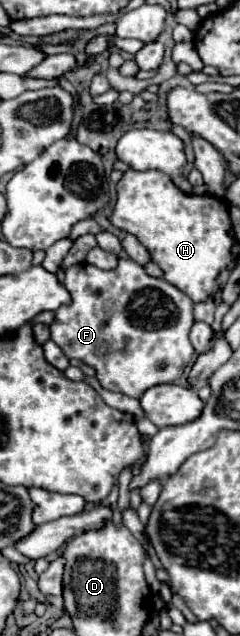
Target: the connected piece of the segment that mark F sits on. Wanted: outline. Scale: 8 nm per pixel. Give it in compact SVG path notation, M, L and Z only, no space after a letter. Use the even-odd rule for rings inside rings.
M119 258L115 270L101 270L85 262L69 266L65 272L65 288L69 290L73 302L55 312L55 320L49 326L51 338L69 360L79 360L95 368L97 380L103 388L139 398L139 394L151 386L175 382L183 376L185 368L191 366L195 358L195 350L189 342L193 302L167 280L145 274L145 270L131 258Z

